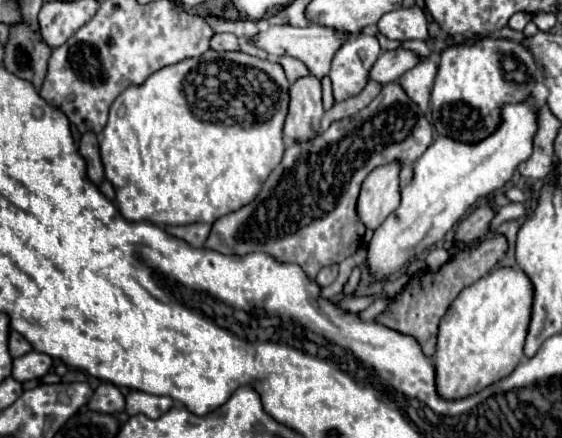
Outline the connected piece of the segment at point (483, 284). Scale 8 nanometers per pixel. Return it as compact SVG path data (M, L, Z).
M498 267L476 283L464 287L454 303L448 307L440 321L438 349L434 355L436 365L436 387L444 399L460 399L482 391L484 387L508 377L524 357L524 341L532 317L534 287L530 277L520 267Z

